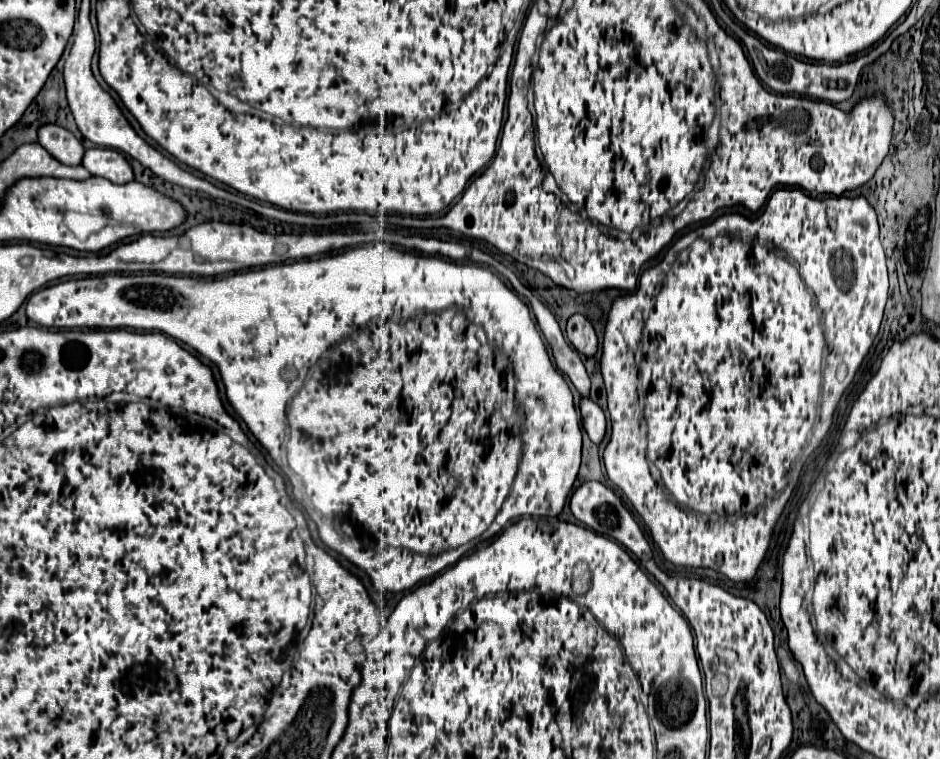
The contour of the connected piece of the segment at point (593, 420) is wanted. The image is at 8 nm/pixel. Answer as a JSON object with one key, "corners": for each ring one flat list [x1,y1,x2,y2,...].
{"corners":[[582,399,580,403,580,411,582,411,582,425,588,433,588,437,592,439,592,443,600,445,604,435,606,435,606,417,604,411,592,401,592,399]]}

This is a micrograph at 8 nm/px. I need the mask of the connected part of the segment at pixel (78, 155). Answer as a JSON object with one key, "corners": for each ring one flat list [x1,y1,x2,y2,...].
{"corners":[[44,125,38,131,38,143,60,163,64,165,80,165,84,157,82,143,64,127,58,125]]}

